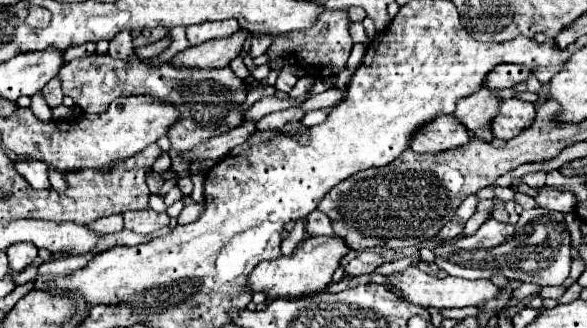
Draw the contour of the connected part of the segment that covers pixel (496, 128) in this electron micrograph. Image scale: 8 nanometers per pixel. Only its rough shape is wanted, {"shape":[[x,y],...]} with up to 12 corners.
{"shape":[[506,99],[492,121],[494,137],[508,141],[530,127],[536,109]]}

